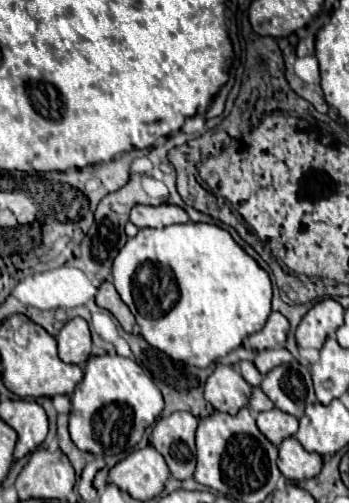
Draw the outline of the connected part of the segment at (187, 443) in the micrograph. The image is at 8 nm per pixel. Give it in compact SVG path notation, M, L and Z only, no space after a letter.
M176 411L168 417L160 417L152 431L152 445L162 453L170 475L176 479L188 479L196 469L194 431L198 419L188 411Z

